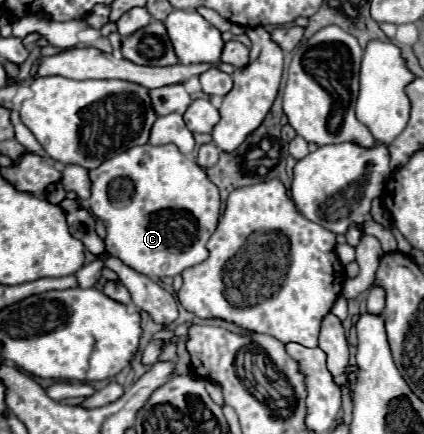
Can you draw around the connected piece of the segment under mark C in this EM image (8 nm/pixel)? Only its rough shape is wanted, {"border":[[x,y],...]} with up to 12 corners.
{"border":[[175,144],[89,172],[105,254],[153,280],[209,256],[221,198]]}

